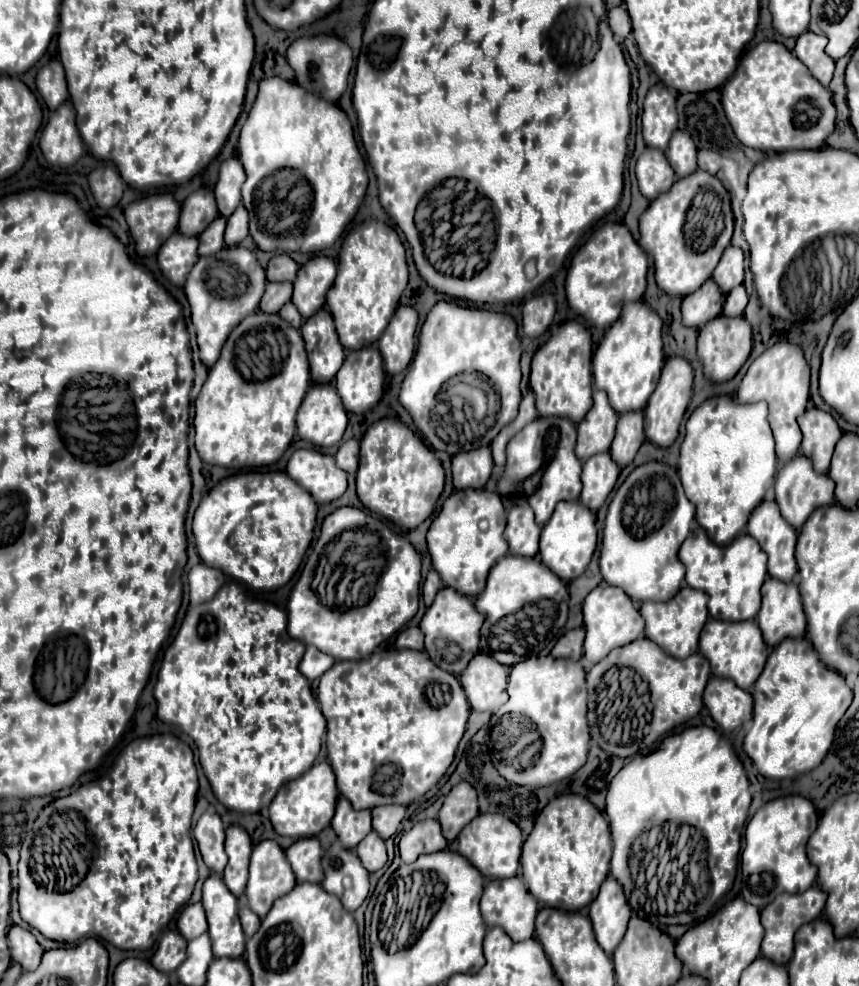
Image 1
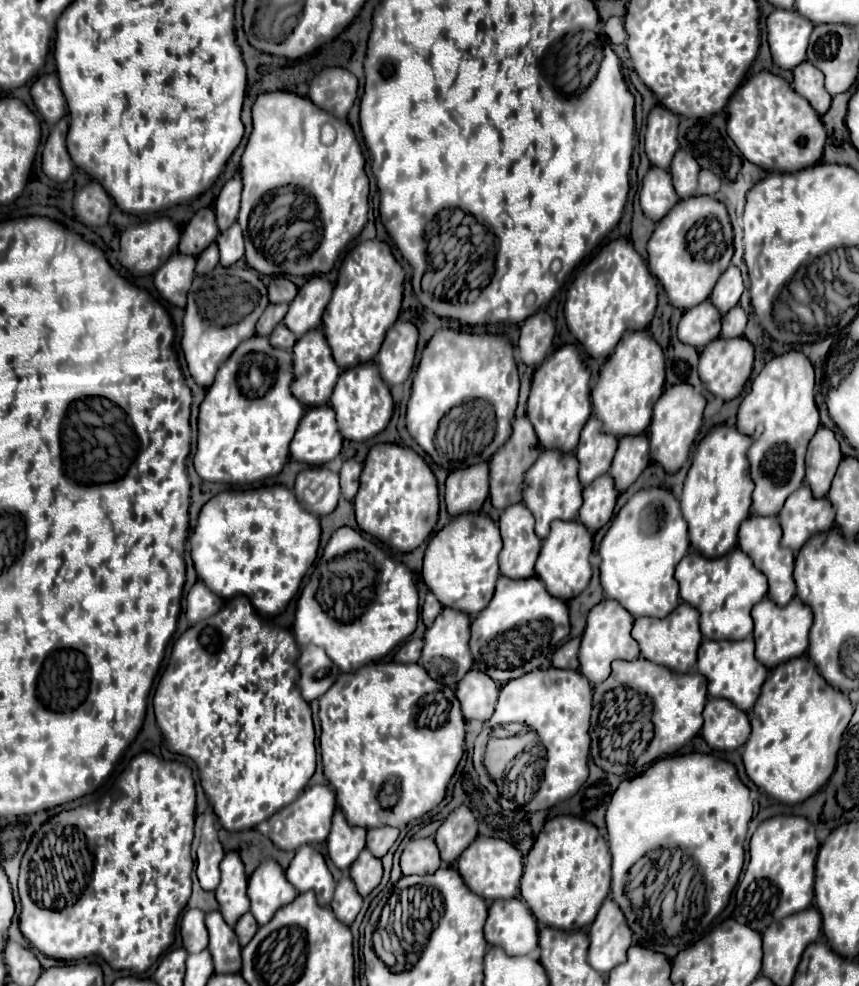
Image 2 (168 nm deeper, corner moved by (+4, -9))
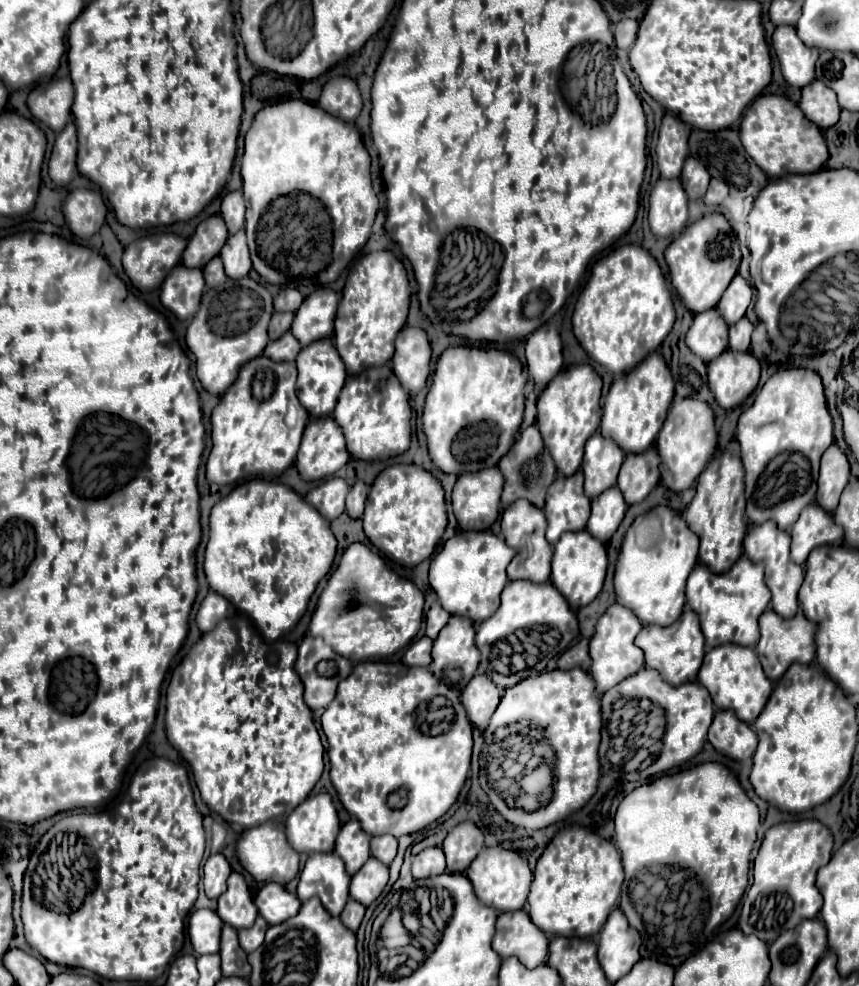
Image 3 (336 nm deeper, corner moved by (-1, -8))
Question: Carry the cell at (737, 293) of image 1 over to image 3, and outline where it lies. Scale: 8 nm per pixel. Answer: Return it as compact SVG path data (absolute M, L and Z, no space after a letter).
M743 317L739 323L731 325L729 327L729 349L731 351L749 351L751 333L753 333L753 325L747 317Z

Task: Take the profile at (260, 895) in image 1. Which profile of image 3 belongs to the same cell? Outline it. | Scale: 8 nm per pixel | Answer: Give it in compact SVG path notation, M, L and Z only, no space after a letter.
M265 883L255 897L255 905L259 909L259 915L269 925L279 925L299 911L301 901L285 887L279 887L277 883Z

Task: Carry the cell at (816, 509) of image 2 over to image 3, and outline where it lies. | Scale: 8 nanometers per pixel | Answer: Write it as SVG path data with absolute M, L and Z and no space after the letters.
M819 505L805 507L799 521L791 529L791 559L797 565L805 565L807 555L819 545L837 545L843 539L843 531L827 511Z

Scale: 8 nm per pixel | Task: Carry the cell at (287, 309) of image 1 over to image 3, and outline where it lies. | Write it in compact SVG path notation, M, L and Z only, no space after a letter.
M287 333L281 339L271 341L263 355L267 355L273 361L295 361L299 351L301 351L301 343L293 337L293 333Z

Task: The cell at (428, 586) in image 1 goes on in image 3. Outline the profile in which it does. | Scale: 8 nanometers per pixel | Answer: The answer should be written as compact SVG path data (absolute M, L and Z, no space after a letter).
M433 603L433 607L429 609L429 613L425 617L425 627L427 627L425 633L427 633L427 637L435 639L439 635L439 631L447 625L449 617L451 615L447 611L443 611L443 607L439 607L439 603Z

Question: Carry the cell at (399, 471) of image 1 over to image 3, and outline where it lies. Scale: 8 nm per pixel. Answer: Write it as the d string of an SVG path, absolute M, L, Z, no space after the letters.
M391 465L375 479L363 515L363 531L385 557L403 567L417 567L433 555L445 527L445 493L429 471L417 465Z

